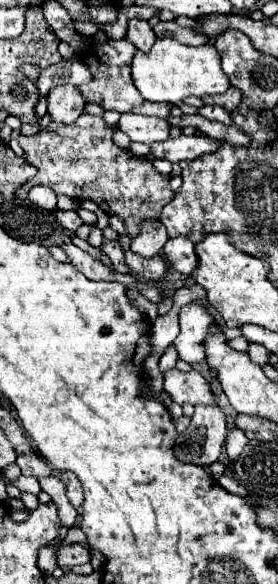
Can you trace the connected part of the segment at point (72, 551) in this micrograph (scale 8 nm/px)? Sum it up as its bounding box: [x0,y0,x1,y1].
[55,544,91,568]

